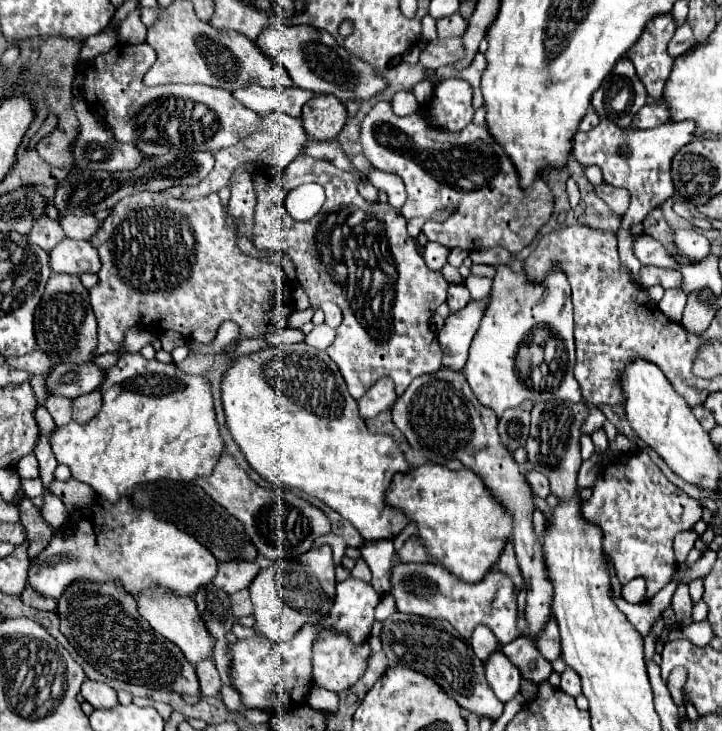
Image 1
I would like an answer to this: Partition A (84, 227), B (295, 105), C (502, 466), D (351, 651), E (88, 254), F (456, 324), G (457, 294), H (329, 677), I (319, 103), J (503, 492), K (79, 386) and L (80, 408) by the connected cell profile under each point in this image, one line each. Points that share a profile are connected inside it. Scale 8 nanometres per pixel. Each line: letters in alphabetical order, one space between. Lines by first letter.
A
B
C J
D H
E
F
G
I
K
L

